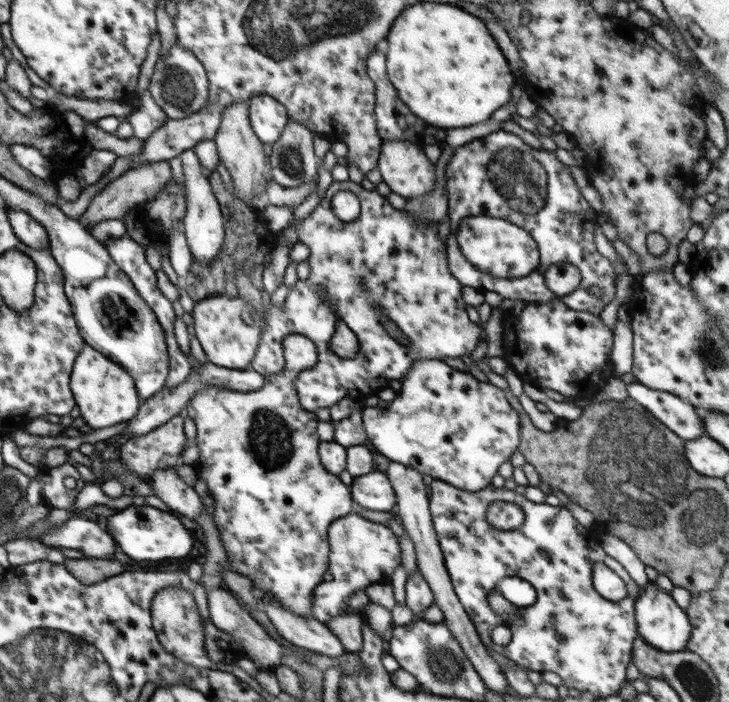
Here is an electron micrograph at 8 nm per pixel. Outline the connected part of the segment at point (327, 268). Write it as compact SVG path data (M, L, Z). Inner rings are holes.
M350 179L344 182L334 181L312 213L295 224L298 241L311 250L307 258L310 274L306 280L297 280L288 292L284 307L278 309L270 302L265 308L265 327L249 368L268 377L281 373L286 366L283 340L289 334L303 334L315 345L317 362L314 367L298 373L294 386L302 408L316 412L318 408L329 408L342 401L351 403L355 400L363 404L366 398L388 387L391 380L400 381L420 360L446 362L447 358L471 356L480 343L482 328L468 317L468 306L462 298L463 286L450 274L446 247L437 235L439 225L436 222L425 225L424 221L417 220L417 216L410 216L408 212L392 207L387 197L380 196L378 191L366 190ZM340 191L353 192L359 198L361 213L352 222L340 221L333 213L331 200ZM323 292L325 301L321 297ZM381 318L390 318L396 324L396 328L406 335L408 346L402 346L388 336ZM338 323L343 323L357 336L359 350L355 358L341 358L330 350L330 340Z

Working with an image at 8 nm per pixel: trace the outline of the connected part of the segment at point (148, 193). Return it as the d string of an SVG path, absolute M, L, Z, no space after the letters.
M169 161L142 163L132 167L97 193L83 215L79 216L78 221L84 227L89 222L96 224L104 219L122 219L128 208L132 208L133 205L139 206L159 194L168 184L169 178L172 178L172 168Z

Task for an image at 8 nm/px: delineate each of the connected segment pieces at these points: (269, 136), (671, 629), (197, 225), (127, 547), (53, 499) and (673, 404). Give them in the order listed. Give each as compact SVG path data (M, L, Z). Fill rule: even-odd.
M256 95L249 100L249 119L256 136L273 145L288 122L287 108L270 95Z
M656 582L647 583L639 589L635 600L635 621L638 634L650 645L666 652L686 651L691 633L687 612L678 607L670 593L661 589Z
M192 149L179 154L182 161L182 170L185 176L186 210L183 222L183 233L187 245L194 256L201 263L211 263L211 260L220 252L225 237L225 220L221 212L221 205L210 186L209 175L200 164L197 152Z
M131 505L118 509L107 518L107 531L112 535L115 544L134 560L166 560L175 562L190 554L197 546L190 530L178 519L175 513L162 511L150 505Z
M66 462L58 468L44 468L37 475L42 484L41 500L50 508L68 510L75 503L75 498L86 484L76 466Z
M640 382L627 385L627 391L641 404L653 419L682 440L689 441L706 436L701 413L694 406L675 394L648 388Z

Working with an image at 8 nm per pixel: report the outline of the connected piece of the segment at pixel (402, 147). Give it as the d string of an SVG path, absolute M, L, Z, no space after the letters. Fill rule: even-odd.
M403 140L384 141L377 164L391 192L405 199L420 198L433 191L435 165L421 147Z

